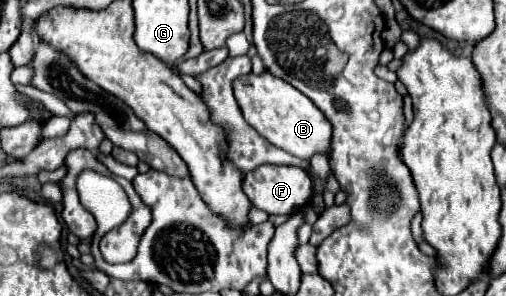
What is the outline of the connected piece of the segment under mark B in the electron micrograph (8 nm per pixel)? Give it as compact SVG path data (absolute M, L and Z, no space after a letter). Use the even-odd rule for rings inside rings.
M269 71L261 75L249 73L233 81L233 91L245 121L275 147L307 161L315 153L329 151L329 135L333 131L329 127L329 121L325 119L325 115L321 115L321 111L317 111L309 97L305 97L283 79L277 79Z

